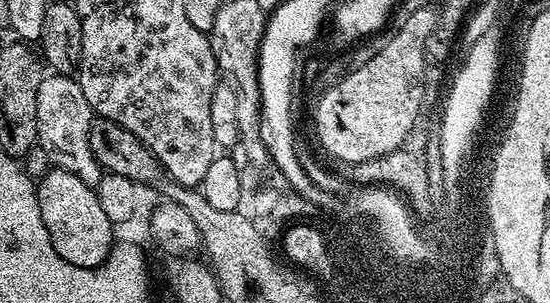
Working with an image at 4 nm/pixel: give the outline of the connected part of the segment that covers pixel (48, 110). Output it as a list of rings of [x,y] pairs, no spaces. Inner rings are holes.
[[[57,73],[42,78],[40,93],[36,93],[37,144],[44,147],[54,167],[76,173],[80,181],[93,188],[97,188],[104,174],[90,144],[90,125],[95,119],[94,110],[88,105],[88,97],[84,97],[84,89],[80,89],[77,78]]]

